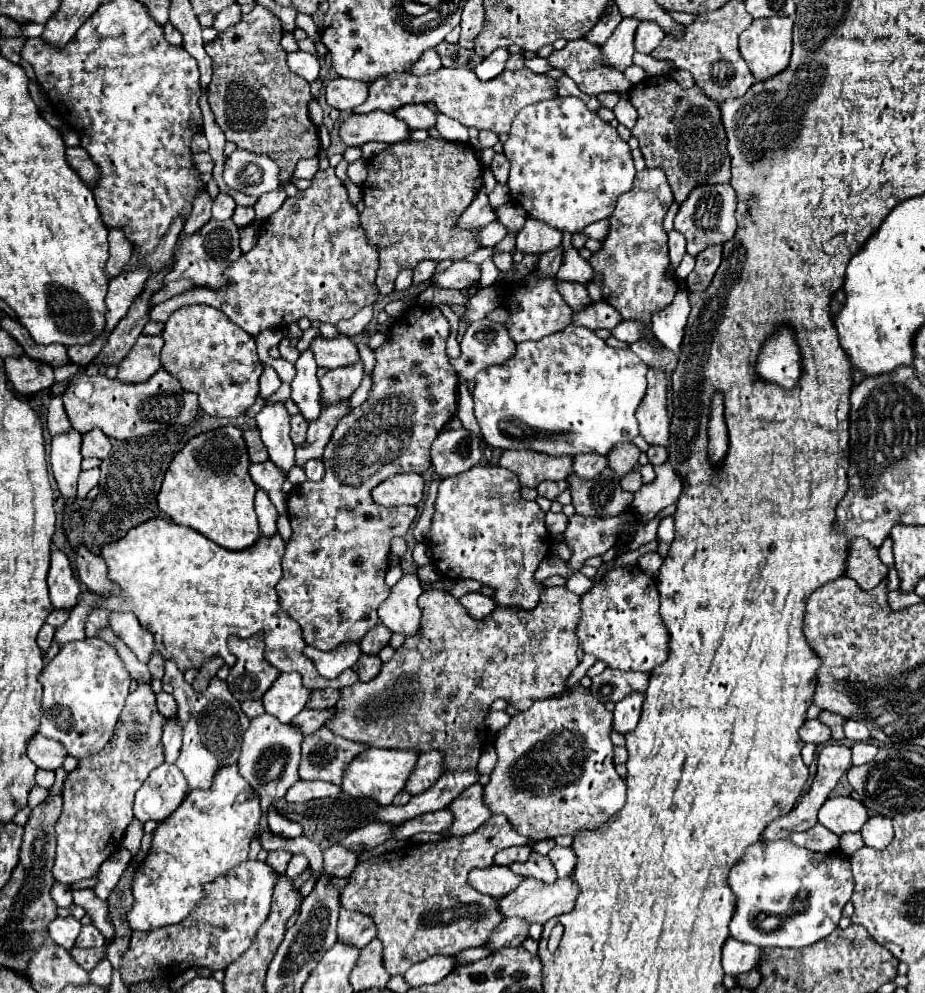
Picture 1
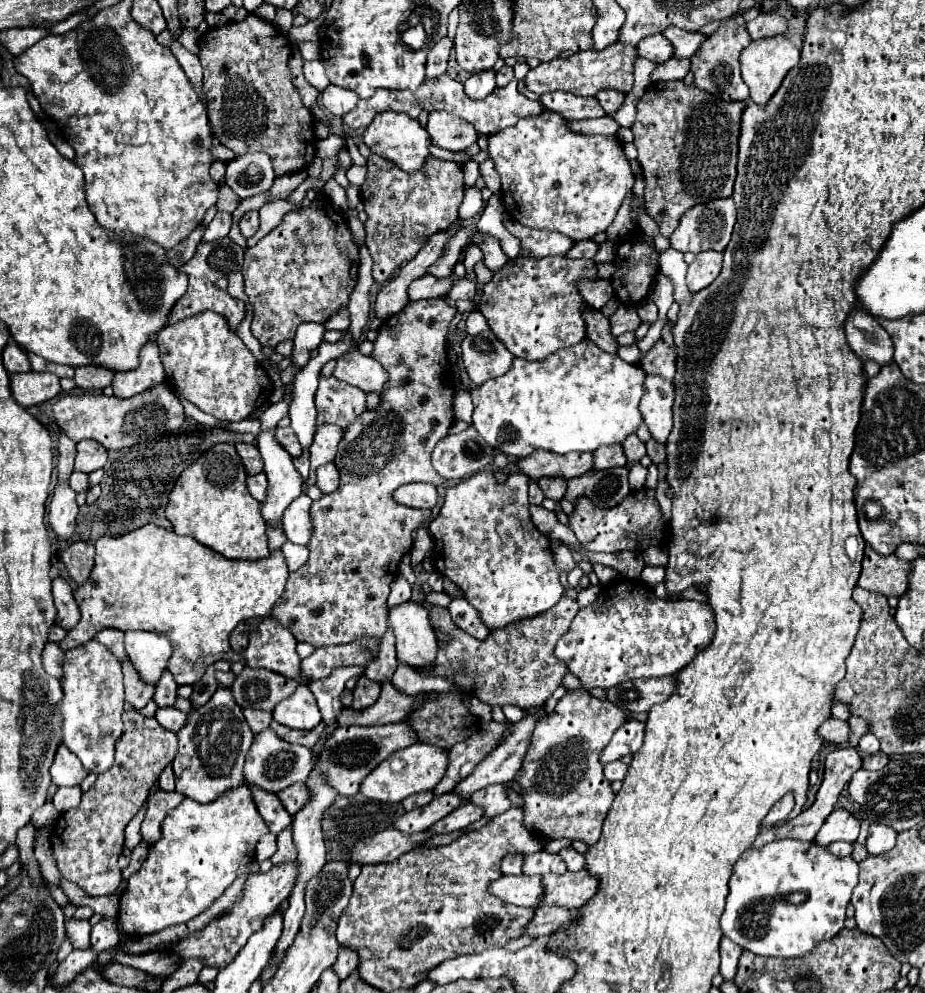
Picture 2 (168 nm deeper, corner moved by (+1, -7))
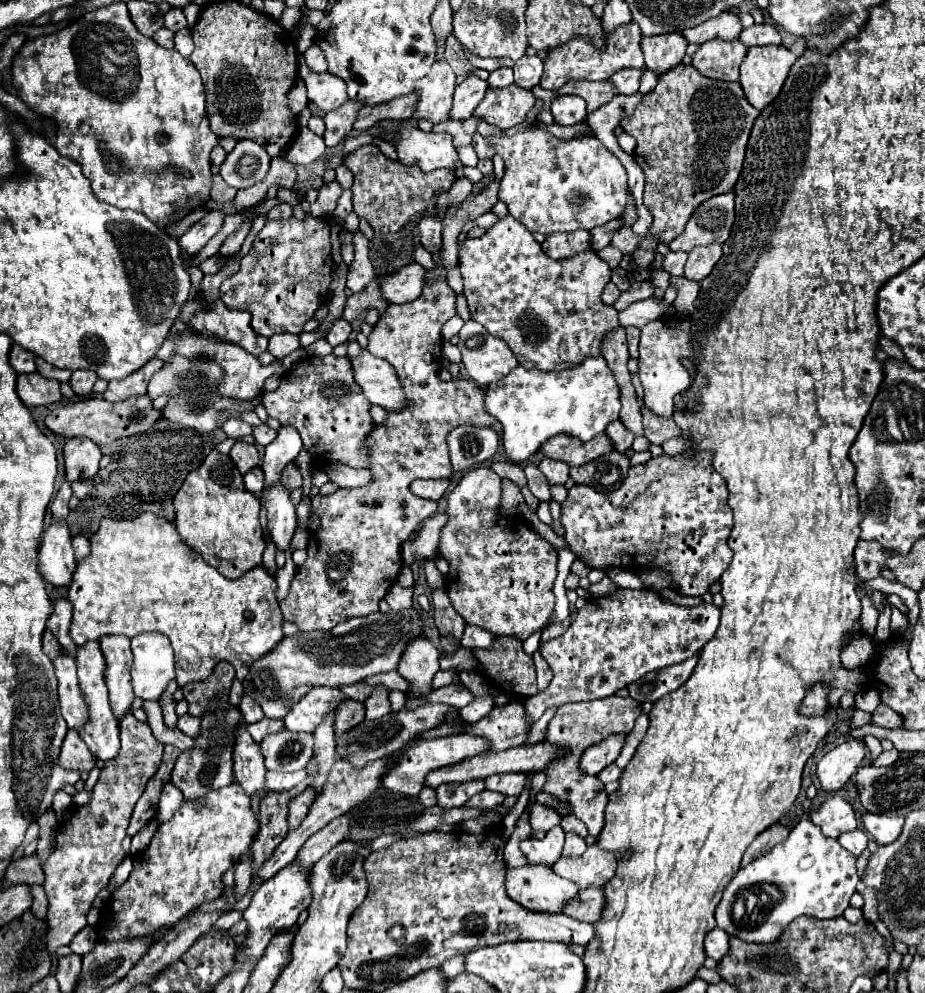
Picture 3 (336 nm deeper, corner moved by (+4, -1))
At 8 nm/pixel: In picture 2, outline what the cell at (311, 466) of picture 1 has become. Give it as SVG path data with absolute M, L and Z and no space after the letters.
M330 462L330 464L324 464L316 470L316 486L324 492L324 494L330 494L338 488L338 470L336 466Z

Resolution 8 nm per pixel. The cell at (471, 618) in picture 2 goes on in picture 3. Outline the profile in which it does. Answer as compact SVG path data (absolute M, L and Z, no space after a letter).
M467 624L465 626L465 634L461 638L461 644L465 648L469 648L469 650L489 650L493 646L493 640L495 638L487 630Z

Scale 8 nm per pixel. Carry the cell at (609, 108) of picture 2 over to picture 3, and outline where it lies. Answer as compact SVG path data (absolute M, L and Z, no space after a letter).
M625 68L623 72L615 72L615 76L611 76L611 82L617 86L619 94L637 94L641 74L643 74L643 68L641 70Z

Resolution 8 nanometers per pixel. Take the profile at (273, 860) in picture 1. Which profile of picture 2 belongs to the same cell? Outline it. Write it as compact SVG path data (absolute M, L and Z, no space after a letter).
M286 828L284 834L278 834L278 850L270 860L272 864L284 864L292 862L292 858L296 858L296 848L292 844L292 828Z

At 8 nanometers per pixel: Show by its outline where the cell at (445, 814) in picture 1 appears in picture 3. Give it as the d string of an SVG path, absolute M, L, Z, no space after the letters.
M483 790L481 794L475 794L467 806L473 806L473 808L495 808L499 804L503 804L505 796L501 792L491 792L491 790Z

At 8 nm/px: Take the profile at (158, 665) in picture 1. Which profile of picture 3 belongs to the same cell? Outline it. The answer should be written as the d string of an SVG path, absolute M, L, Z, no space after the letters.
M173 680L173 682L169 684L169 688L165 690L165 694L161 696L161 700L159 700L159 704L161 704L161 708L163 708L165 724L167 724L169 728L177 728L177 724L175 724L175 720L177 720L177 714L175 714L175 700L171 698L171 694L173 694L177 688L179 688L179 686L177 686L177 682Z

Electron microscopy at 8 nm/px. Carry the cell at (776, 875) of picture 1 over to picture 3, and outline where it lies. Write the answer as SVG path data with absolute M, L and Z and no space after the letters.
M803 816L789 832L787 840L773 846L767 854L759 856L755 862L747 864L733 876L723 892L723 900L715 910L715 920L717 926L723 928L729 936L737 936L745 942L775 942L787 928L787 924L793 922L797 916L835 918L843 914L843 910L849 906L857 882L859 876L855 868L855 856L841 848L835 838L823 836L819 826L811 824L811 820Z

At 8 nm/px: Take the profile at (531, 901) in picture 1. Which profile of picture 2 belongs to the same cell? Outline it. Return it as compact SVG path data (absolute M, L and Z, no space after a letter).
M586 870L566 872L566 874L546 874L542 876L544 898L542 906L562 906L568 910L578 910L586 900L590 900L598 890L598 880Z

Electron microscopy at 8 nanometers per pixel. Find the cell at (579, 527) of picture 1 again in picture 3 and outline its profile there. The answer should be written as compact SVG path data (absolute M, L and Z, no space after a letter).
M685 450L677 456L661 454L645 464L633 466L623 484L611 492L599 492L591 486L575 484L569 490L567 500L561 504L561 526L565 528L569 550L591 568L659 568L669 574L671 588L683 596L703 596L727 570L733 558L727 544L733 528L733 512L727 504L725 480L711 464L711 452Z

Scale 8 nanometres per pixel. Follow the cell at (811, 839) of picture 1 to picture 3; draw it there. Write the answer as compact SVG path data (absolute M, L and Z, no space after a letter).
M855 830L855 832L847 832L847 834L841 834L839 838L837 838L837 842L849 852L849 854L853 854L855 858L867 848L867 834L863 832L863 830Z

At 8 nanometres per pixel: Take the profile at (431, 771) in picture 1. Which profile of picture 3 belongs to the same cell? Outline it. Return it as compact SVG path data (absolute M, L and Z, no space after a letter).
M511 698L507 704L495 706L483 720L475 722L469 728L469 734L489 738L491 740L491 750L507 750L507 748L513 748L513 746L523 746L527 742L529 728L531 728L531 724L527 724L527 714L525 714L525 708L523 708L523 700L525 698Z

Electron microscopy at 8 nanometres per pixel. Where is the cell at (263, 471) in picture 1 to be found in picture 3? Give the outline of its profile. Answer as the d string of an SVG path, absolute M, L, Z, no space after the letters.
M253 468L251 472L247 472L243 476L243 482L245 482L245 490L259 496L263 486L265 486L265 478L263 478L263 470L261 468Z

